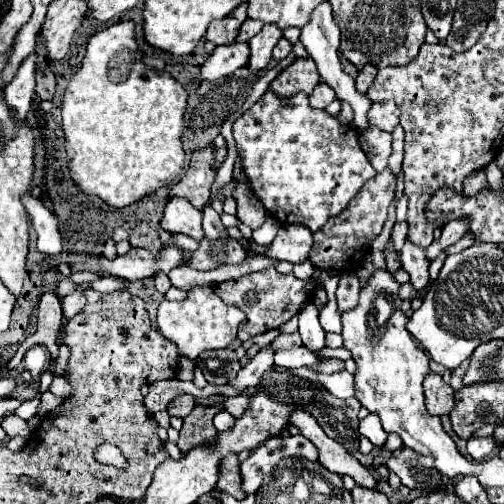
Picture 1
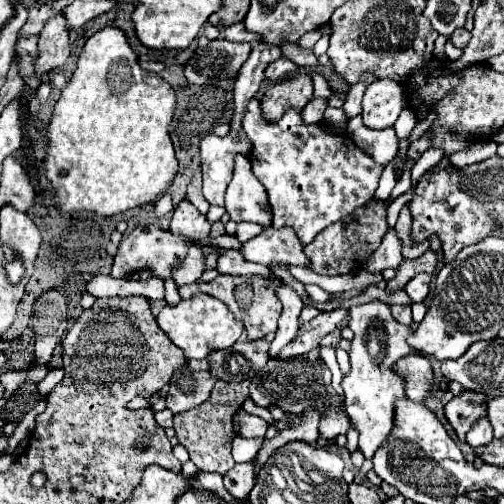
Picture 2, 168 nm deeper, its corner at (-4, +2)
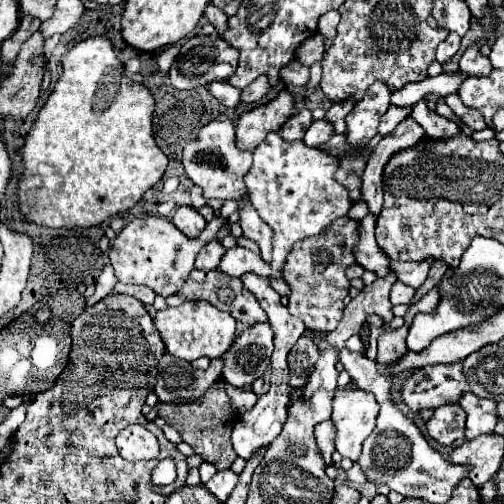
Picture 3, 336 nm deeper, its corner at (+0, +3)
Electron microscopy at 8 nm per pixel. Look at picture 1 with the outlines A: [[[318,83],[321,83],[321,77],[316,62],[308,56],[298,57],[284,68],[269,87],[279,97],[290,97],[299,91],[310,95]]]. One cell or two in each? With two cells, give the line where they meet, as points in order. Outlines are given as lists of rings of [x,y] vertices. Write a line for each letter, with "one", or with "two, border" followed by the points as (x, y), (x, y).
A: one

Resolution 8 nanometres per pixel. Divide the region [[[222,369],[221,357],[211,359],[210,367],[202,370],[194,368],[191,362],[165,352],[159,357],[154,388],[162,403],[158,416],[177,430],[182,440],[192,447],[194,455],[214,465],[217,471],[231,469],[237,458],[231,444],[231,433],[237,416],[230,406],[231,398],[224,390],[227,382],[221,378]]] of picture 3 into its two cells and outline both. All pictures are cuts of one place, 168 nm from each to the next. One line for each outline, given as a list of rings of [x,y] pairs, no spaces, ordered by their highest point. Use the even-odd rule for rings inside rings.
[[[165,352],[159,357],[154,392],[163,404],[189,404],[219,380],[222,369],[221,357],[211,359],[210,367],[202,370]]]
[[[219,377],[219,380],[216,380],[198,400],[189,404],[162,403],[157,412],[165,424],[175,428],[182,440],[192,447],[194,455],[201,456],[204,462],[214,465],[217,471],[231,469],[232,463],[237,458],[231,444],[231,433],[237,416],[230,406],[231,398],[224,390],[226,383],[226,380]]]

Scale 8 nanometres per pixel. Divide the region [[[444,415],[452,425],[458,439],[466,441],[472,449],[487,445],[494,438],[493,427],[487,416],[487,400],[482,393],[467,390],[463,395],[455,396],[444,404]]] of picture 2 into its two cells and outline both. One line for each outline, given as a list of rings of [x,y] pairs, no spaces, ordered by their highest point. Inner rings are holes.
[[[467,390],[444,404],[444,415],[461,442],[483,414],[487,414],[487,400],[482,393]]]
[[[483,414],[482,417],[478,418],[478,422],[471,426],[470,431],[466,433],[465,441],[472,449],[477,449],[490,443],[492,438],[494,438],[492,424],[487,414]]]

